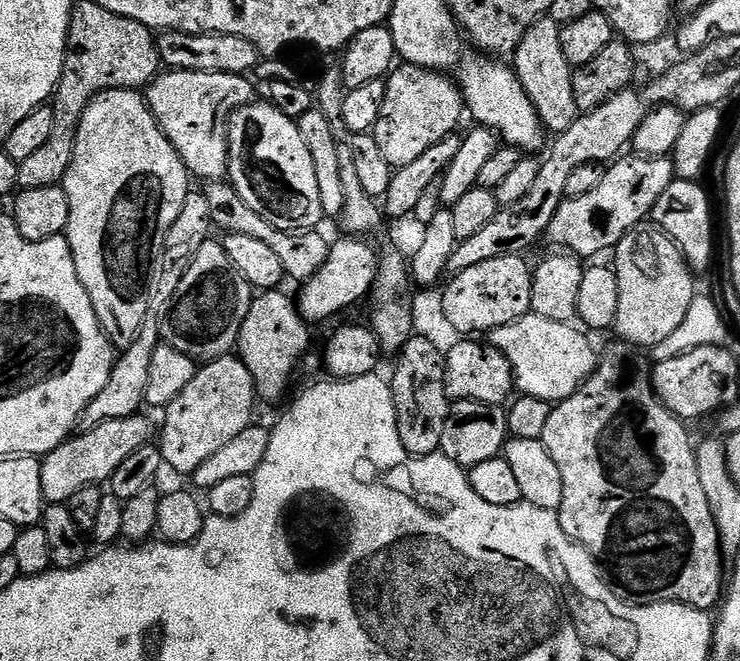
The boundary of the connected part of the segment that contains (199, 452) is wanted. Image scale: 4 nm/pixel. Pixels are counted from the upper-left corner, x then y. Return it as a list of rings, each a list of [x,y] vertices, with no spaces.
[[[239,355],[220,356],[197,367],[186,390],[182,390],[182,394],[178,394],[178,398],[174,398],[162,412],[164,425],[158,428],[158,447],[165,465],[176,472],[196,472],[198,466],[222,450],[226,442],[238,438],[242,430],[253,427],[252,411],[256,404],[254,378],[250,378],[250,370],[246,370]]]

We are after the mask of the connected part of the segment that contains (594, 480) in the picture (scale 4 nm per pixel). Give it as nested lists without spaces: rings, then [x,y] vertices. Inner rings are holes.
[[[615,343],[602,352],[598,360],[598,367],[592,377],[585,384],[581,384],[578,391],[570,394],[570,398],[559,401],[553,407],[550,418],[546,421],[546,428],[542,430],[539,438],[546,446],[550,458],[554,458],[558,470],[562,474],[562,502],[558,509],[560,525],[571,540],[581,544],[593,556],[596,563],[606,573],[607,579],[629,601],[642,604],[665,604],[666,602],[689,604],[691,608],[708,612],[712,610],[712,607],[715,609],[722,600],[722,578],[720,582],[722,553],[718,526],[714,526],[714,514],[710,514],[710,502],[706,502],[706,493],[703,492],[702,481],[698,478],[694,440],[688,437],[689,425],[660,405],[656,391],[652,388],[649,357],[641,349],[634,348],[630,344]]]

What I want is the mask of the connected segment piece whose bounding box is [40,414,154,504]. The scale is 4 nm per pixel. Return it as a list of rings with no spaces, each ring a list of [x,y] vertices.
[[[144,414],[114,418],[73,435],[40,460],[45,501],[48,504],[67,504],[70,498],[74,498],[74,494],[78,494],[78,490],[107,485],[114,470],[118,470],[118,466],[122,466],[122,462],[126,462],[134,450],[150,443],[153,436],[154,424],[152,428]]]

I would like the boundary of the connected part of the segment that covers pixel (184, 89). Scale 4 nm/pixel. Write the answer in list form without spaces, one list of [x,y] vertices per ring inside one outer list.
[[[164,70],[147,85],[148,108],[195,179],[220,182],[227,177],[228,118],[243,104],[253,103],[253,81],[248,79],[229,72]]]

